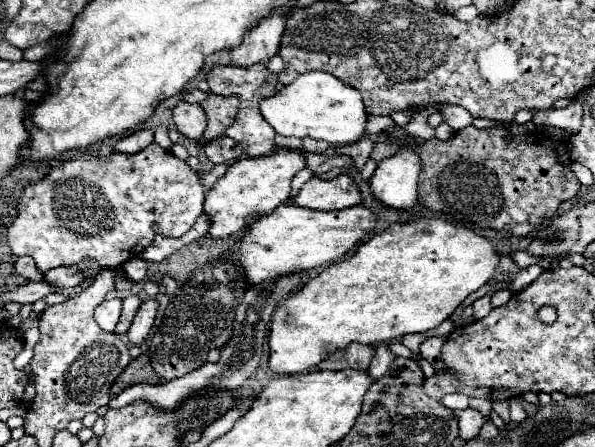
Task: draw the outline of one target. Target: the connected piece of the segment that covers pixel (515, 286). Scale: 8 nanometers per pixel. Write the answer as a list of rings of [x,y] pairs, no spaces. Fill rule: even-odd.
[[[530,265],[530,267],[526,267],[526,269],[522,269],[518,275],[516,275],[516,279],[512,281],[512,285],[510,285],[510,291],[518,291],[518,289],[522,289],[522,287],[526,287],[526,285],[530,285],[530,281],[534,281],[540,273],[544,273],[546,269],[544,267],[540,267],[540,265]]]

